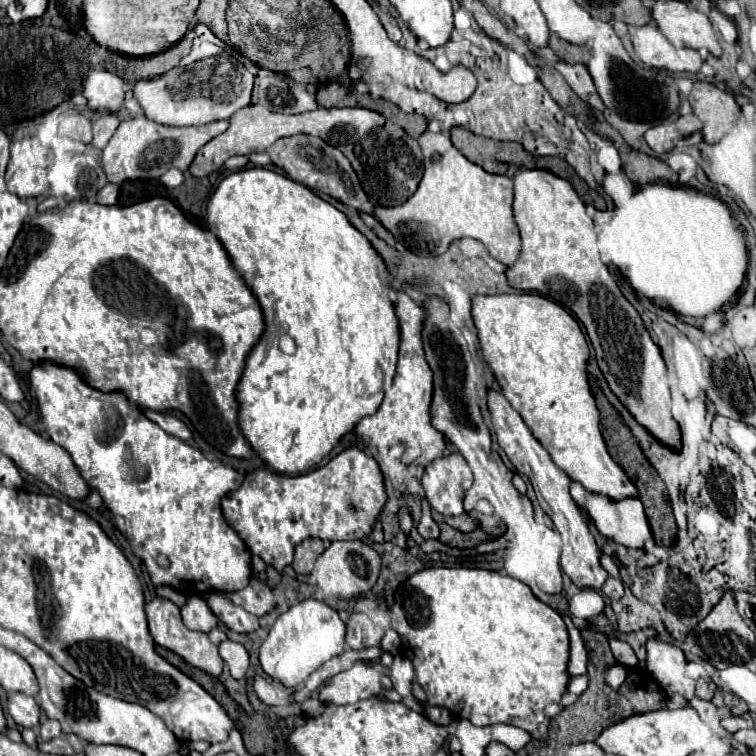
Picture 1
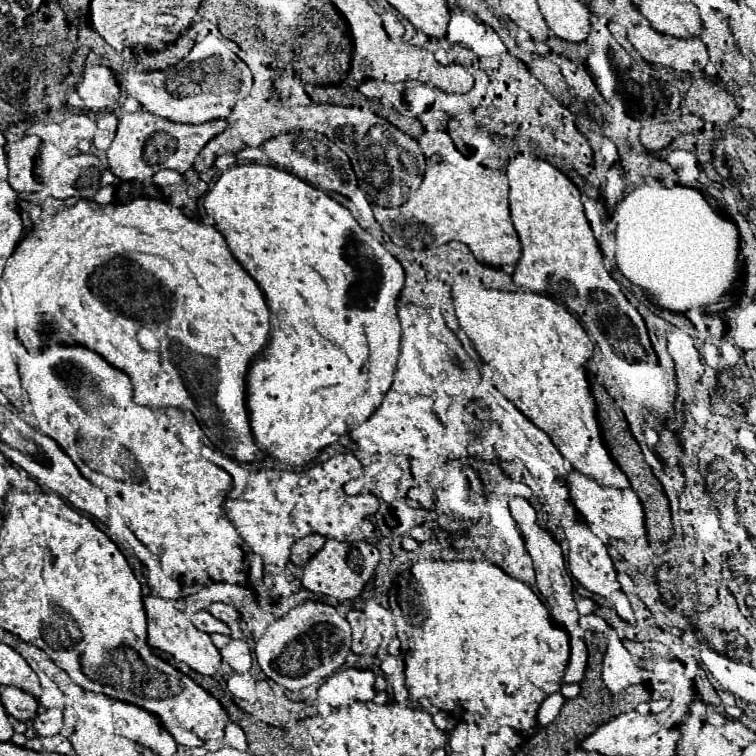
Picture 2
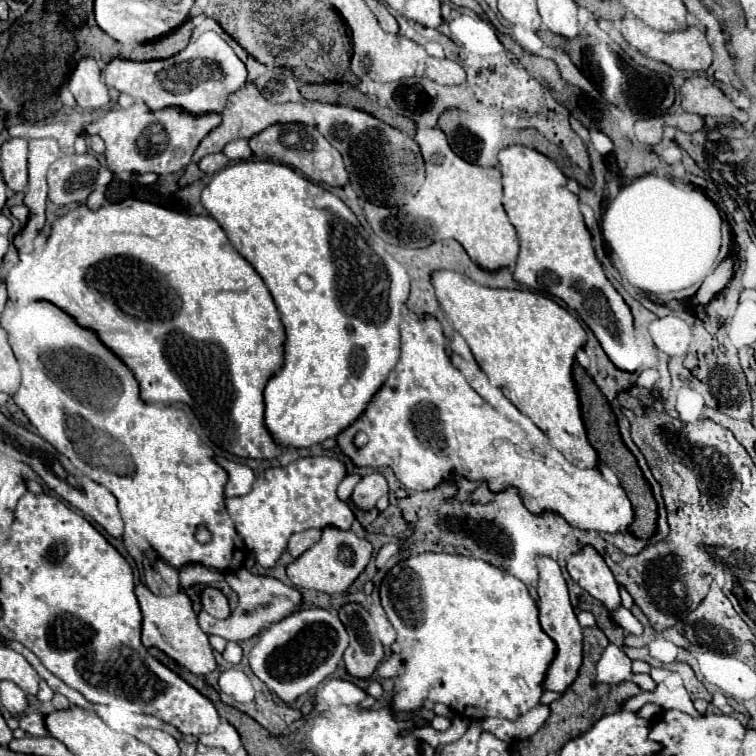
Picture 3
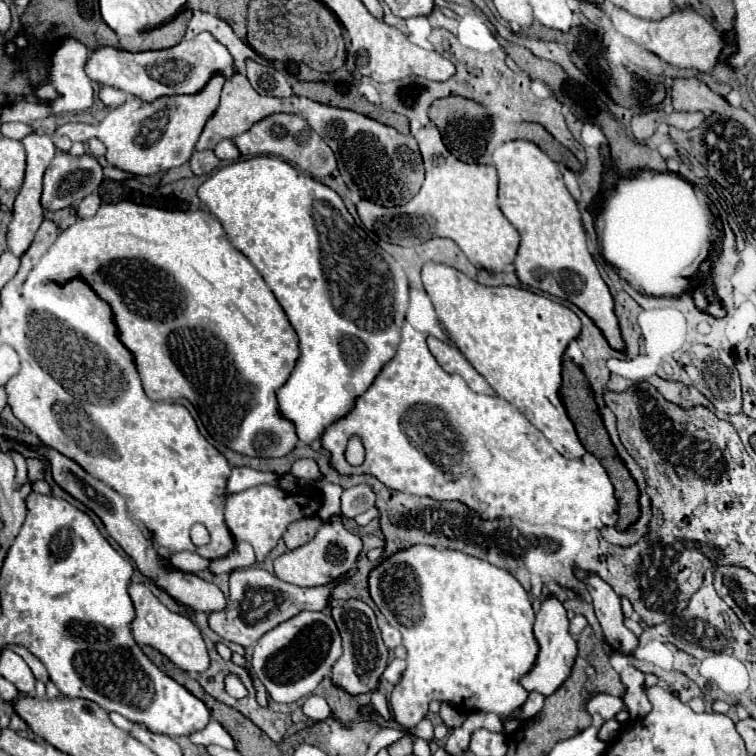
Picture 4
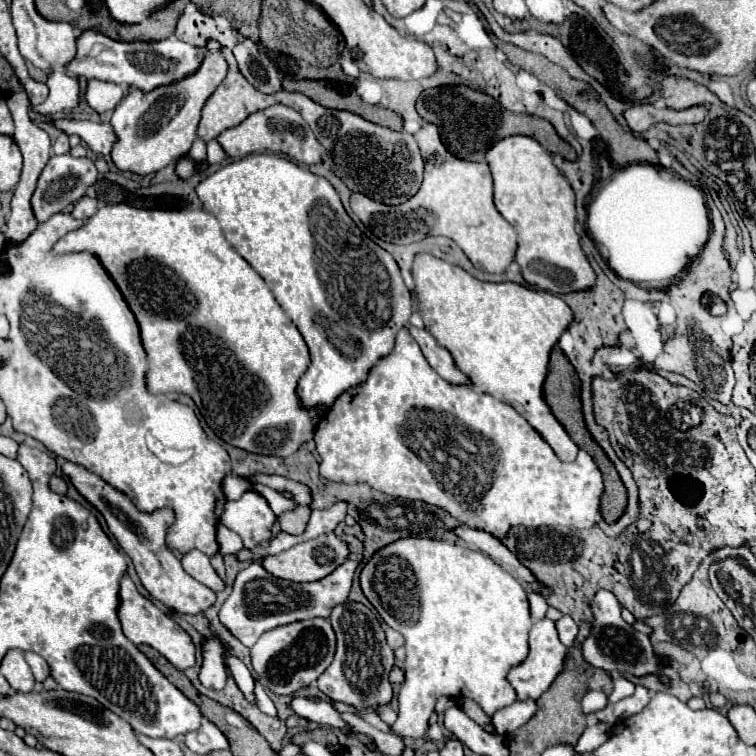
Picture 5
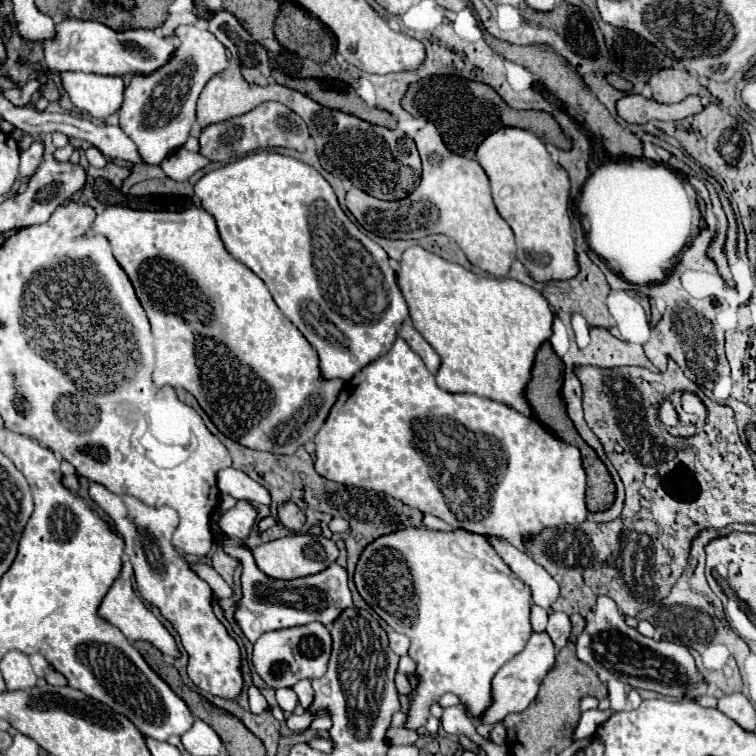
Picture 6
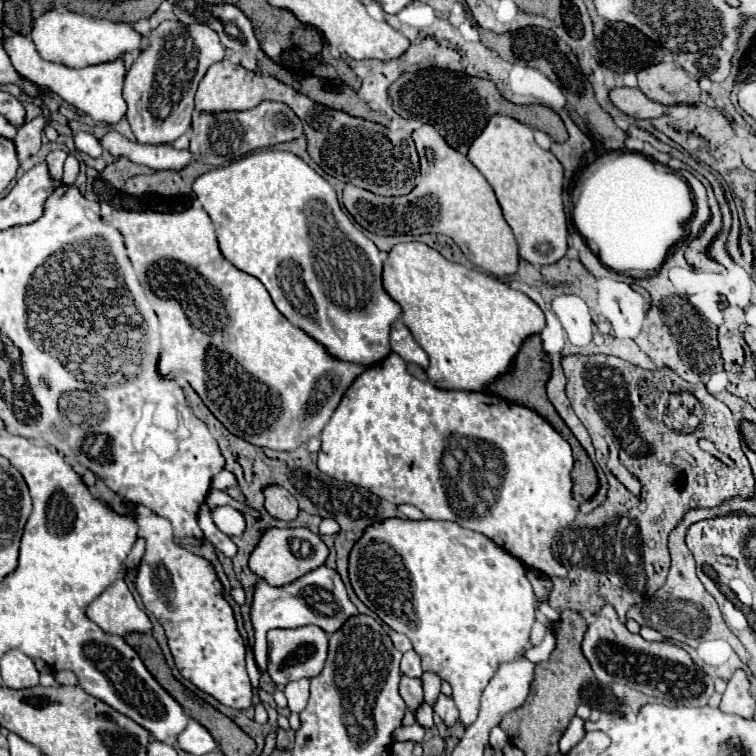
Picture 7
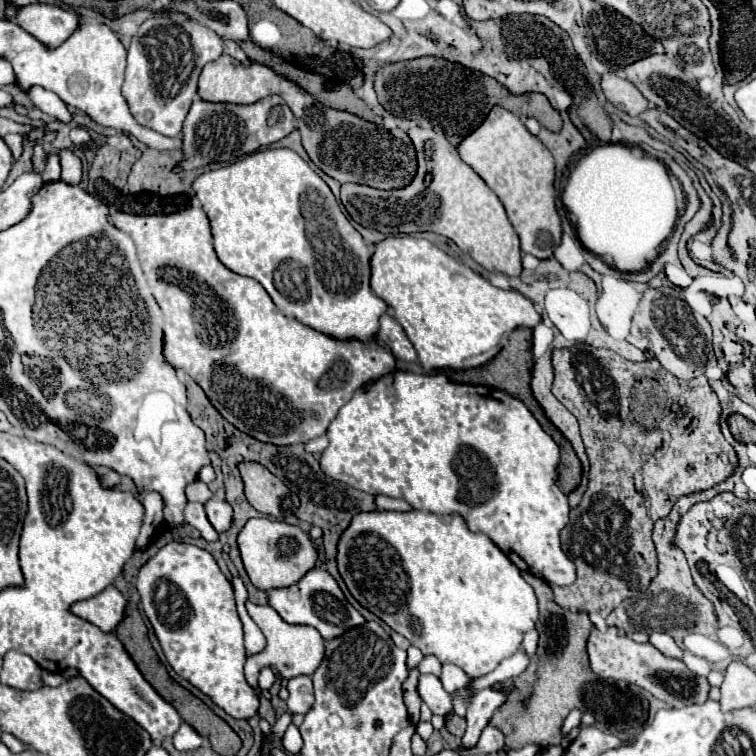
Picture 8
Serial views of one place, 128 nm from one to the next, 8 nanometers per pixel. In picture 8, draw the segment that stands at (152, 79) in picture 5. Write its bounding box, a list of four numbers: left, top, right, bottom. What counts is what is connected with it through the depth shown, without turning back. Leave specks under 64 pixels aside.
[16,4,80,50]

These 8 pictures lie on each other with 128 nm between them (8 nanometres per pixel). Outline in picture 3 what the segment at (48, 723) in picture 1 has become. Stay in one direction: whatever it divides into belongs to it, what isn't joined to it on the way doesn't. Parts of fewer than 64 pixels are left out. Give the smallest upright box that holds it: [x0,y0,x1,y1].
[20,712,48,736]

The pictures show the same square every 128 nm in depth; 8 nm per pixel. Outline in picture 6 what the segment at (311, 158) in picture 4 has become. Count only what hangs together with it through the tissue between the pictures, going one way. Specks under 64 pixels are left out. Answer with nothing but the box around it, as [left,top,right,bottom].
[200,102,310,162]

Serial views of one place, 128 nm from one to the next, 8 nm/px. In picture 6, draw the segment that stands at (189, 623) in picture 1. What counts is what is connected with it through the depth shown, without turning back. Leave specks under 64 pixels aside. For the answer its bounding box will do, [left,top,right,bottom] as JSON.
[224,540,352,642]

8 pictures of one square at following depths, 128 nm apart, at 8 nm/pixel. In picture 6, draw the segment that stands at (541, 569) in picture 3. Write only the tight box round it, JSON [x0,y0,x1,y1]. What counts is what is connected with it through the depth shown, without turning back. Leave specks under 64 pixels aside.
[478,632,558,738]

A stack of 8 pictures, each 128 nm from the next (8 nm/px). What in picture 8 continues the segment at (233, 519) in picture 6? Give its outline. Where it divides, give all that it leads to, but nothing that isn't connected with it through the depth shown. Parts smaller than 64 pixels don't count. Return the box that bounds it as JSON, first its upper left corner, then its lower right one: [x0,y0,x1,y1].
[206,498,232,532]

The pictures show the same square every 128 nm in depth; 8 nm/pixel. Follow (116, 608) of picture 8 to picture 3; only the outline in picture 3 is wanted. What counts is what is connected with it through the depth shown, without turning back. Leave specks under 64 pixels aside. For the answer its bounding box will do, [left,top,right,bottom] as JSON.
[136,586,216,676]

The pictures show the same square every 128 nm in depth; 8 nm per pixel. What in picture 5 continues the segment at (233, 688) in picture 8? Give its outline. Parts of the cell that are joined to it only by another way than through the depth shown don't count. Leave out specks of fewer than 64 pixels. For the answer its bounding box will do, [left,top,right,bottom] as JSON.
[62,462,226,690]

